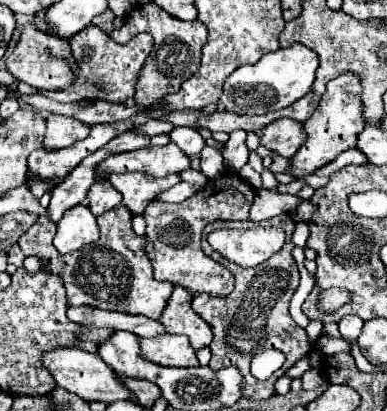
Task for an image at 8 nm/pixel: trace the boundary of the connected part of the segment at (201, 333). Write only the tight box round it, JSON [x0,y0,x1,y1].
[160,286,212,350]

